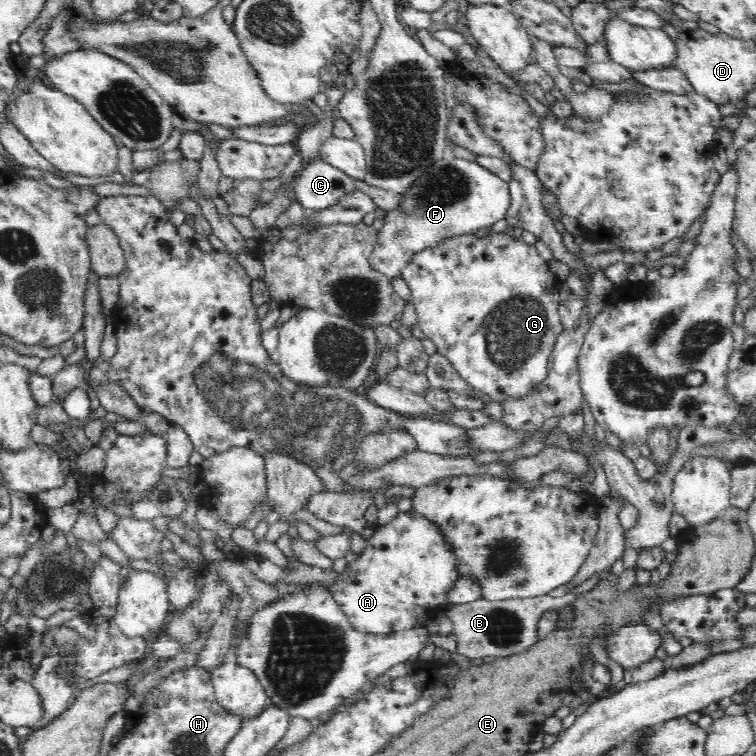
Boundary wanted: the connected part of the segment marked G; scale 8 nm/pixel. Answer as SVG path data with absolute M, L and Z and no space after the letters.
M492 233L488 238L478 238L474 235L460 234L458 236L446 236L440 242L422 248L409 259L401 272L401 277L407 282L411 289L411 302L417 312L419 327L425 336L436 345L437 353L447 357L454 369L478 391L486 392L494 401L506 400L506 398L518 398L531 392L542 380L546 379L546 368L552 348L556 343L556 336L562 332L563 324L558 310L558 296L561 281L552 273L548 261L544 260L537 251L535 245L529 245L524 241L514 239L506 233Z

